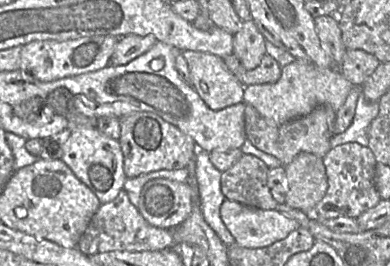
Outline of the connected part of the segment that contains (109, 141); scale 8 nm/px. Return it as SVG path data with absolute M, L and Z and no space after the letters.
M79 126L72 130L64 144L61 160L97 196L101 204L114 200L127 179L119 141L103 135L96 127Z

